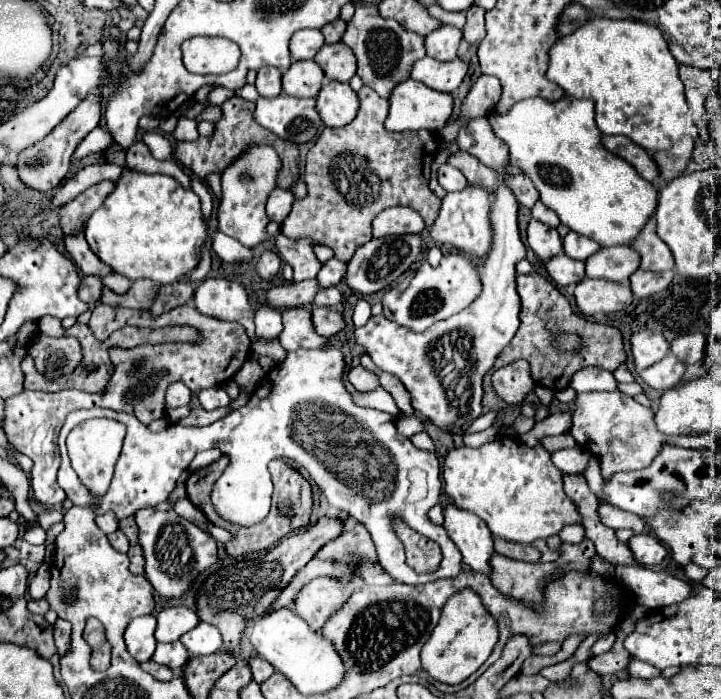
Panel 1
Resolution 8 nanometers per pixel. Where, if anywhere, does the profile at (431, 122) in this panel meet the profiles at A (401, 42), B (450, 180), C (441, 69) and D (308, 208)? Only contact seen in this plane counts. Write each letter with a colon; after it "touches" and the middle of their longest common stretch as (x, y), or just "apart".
A: touches (396, 85)
B: apart
C: touches (428, 86)
D: touches (392, 130)

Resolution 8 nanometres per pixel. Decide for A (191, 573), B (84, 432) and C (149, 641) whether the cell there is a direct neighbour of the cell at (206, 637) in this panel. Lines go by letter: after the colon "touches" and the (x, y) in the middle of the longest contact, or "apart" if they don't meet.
A: apart
B: apart
C: apart

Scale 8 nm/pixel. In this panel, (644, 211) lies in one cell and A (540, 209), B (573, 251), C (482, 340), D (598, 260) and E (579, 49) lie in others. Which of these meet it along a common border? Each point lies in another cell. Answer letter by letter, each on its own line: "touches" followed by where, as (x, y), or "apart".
A: touches (551, 209)
B: touches (587, 237)
C: touches (499, 138)
D: touches (617, 245)
E: touches (594, 109)

